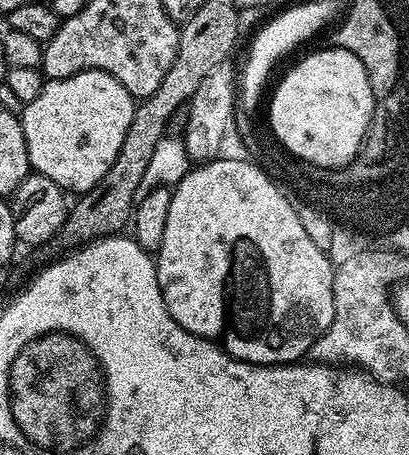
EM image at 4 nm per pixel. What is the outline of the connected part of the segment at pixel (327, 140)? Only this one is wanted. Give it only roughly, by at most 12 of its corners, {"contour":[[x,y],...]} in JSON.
{"contour":[[320,47],[286,69],[277,135],[343,164],[371,112],[365,66]]}

